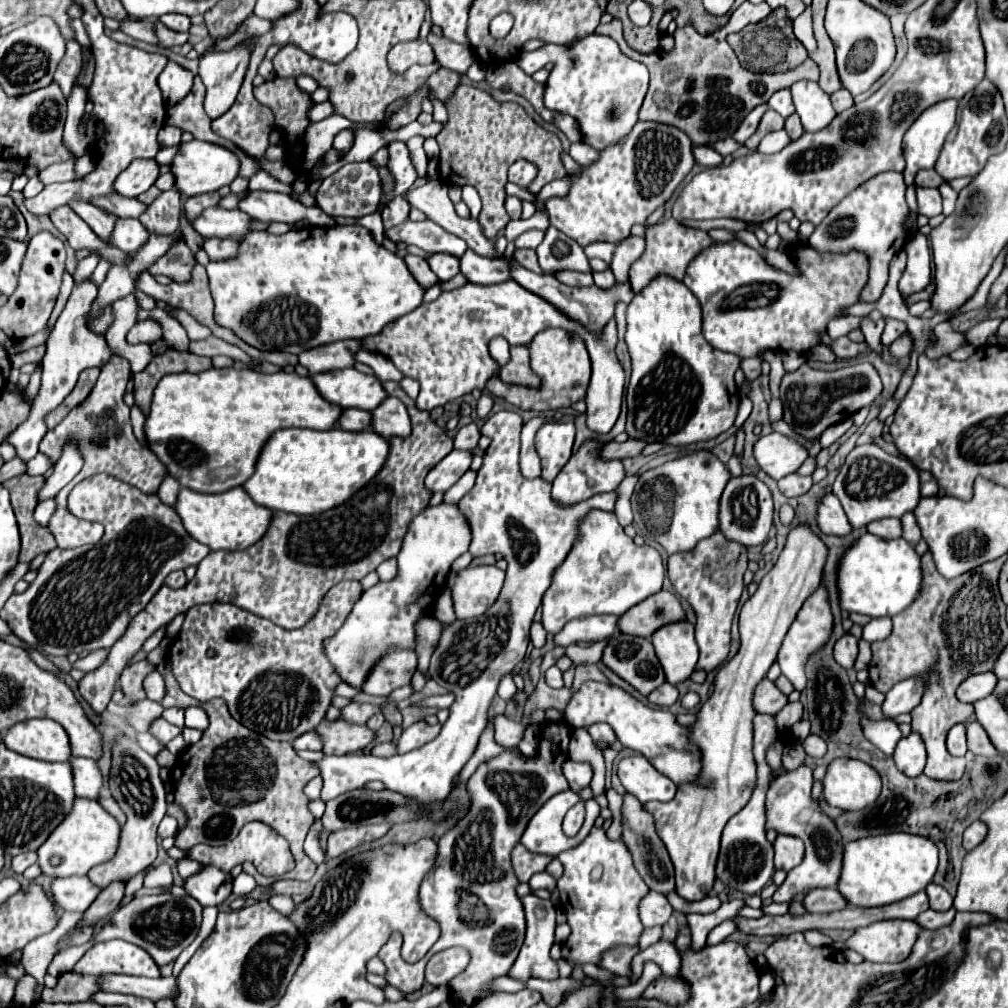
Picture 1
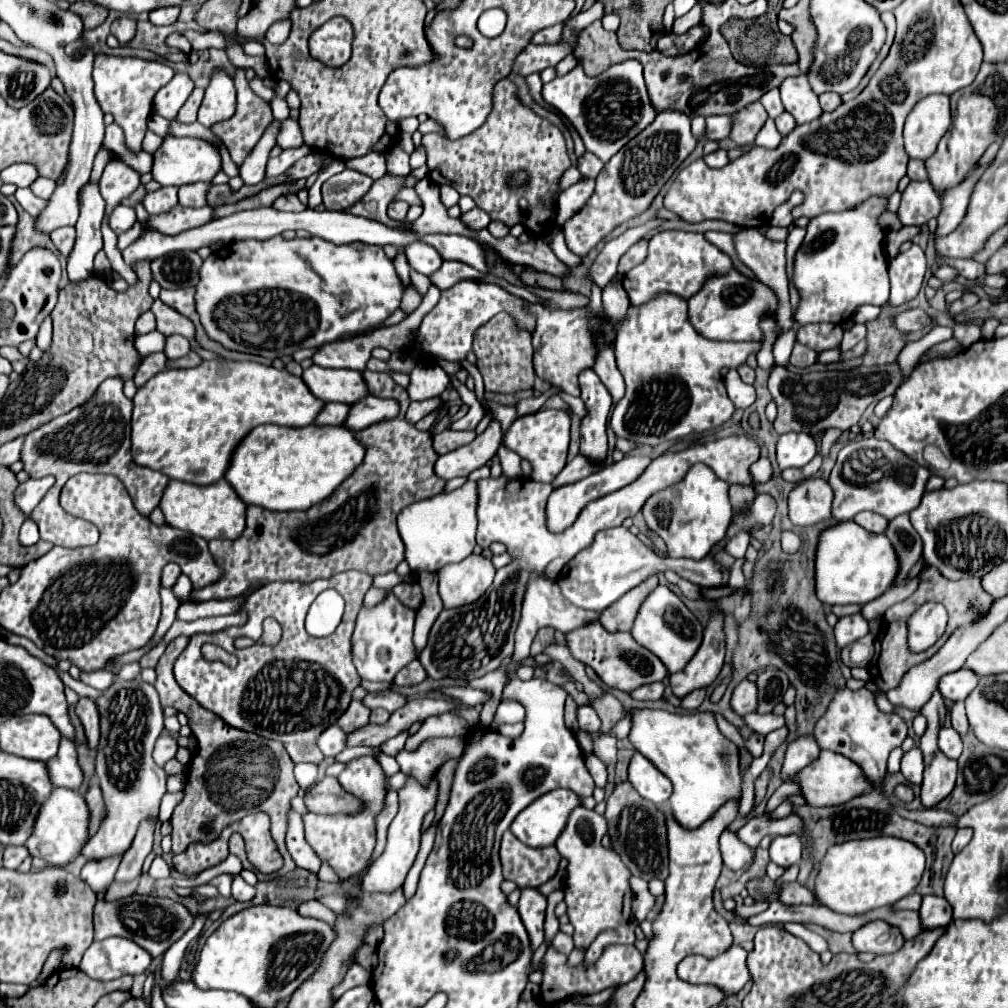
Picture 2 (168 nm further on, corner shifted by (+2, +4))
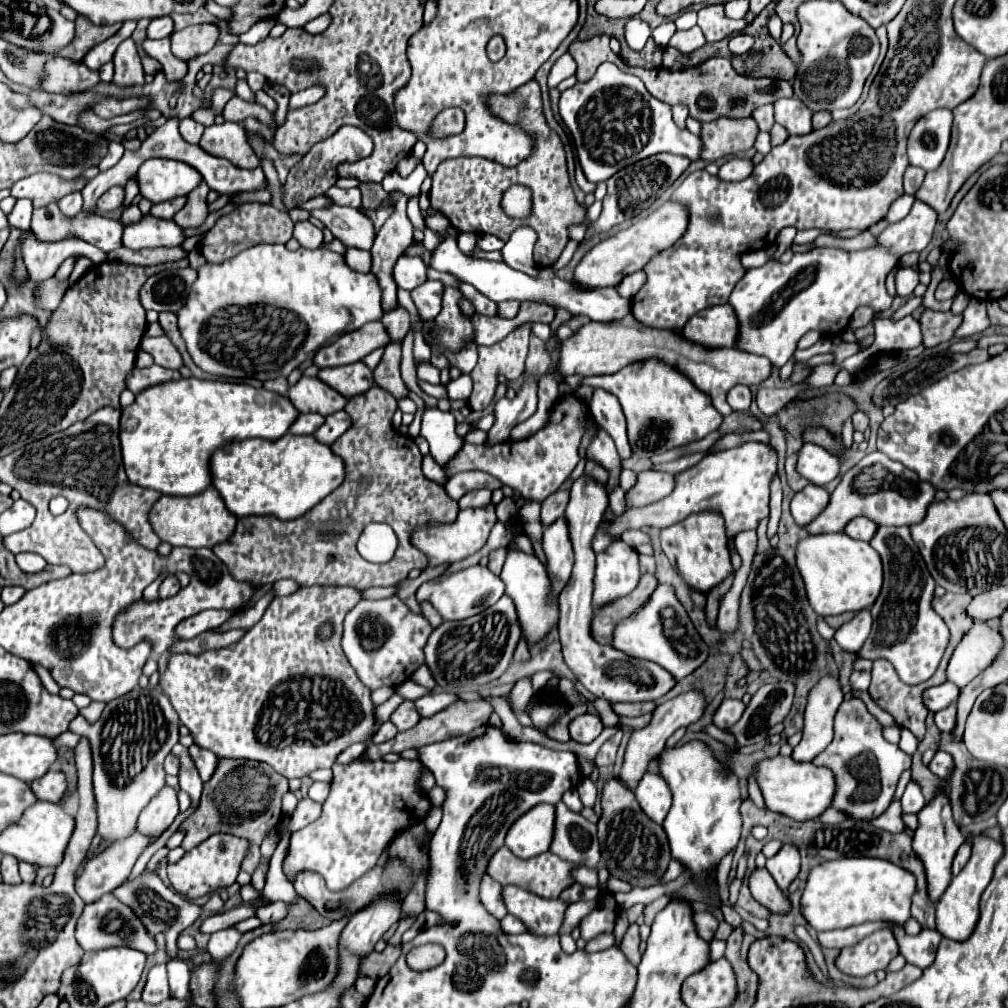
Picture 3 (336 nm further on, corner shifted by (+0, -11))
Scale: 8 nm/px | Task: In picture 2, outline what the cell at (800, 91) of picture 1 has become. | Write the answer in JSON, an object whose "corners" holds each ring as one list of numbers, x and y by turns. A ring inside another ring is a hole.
{"corners":[[803,74,791,76,791,78,783,80,779,90,781,90,781,100,783,100,785,110,789,114,793,114,797,124,813,122,823,114,823,110,819,106,819,98,811,90,807,76,803,76]]}

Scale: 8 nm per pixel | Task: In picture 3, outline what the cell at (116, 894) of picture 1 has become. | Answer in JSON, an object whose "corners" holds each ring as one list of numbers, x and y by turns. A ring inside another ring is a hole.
{"corners":[[163,787,151,799,149,807,141,811,139,821,137,821,137,831,149,837,157,837,161,835,161,831,165,831,175,821,177,815,179,815,177,791,173,787]]}

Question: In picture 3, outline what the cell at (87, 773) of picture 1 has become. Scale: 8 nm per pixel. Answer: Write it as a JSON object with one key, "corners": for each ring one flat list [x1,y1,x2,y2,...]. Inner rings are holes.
{"corners":[[51,769,43,777,31,781,29,787,33,789,33,795,37,795,39,801,59,803,61,797,63,797,63,793,65,793,65,789,67,789,67,781,65,781,65,775,61,771]]}

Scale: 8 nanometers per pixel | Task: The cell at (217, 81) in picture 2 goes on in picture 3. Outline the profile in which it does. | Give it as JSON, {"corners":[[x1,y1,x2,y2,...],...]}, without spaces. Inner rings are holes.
{"corners":[[225,121,221,125,211,125,205,129,199,147,209,155,229,159,235,167,255,169,259,159,255,157,251,145,245,139,245,131,239,123]]}

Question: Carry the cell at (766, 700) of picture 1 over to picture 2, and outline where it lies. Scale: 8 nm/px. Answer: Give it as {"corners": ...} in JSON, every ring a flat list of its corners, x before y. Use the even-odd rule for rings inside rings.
{"corners":[[743,680,735,688,735,692,733,692,731,706,733,706,733,710,739,716,745,716,745,714,755,712,755,706,759,706,759,700,757,700,757,684,751,682,751,680]]}

